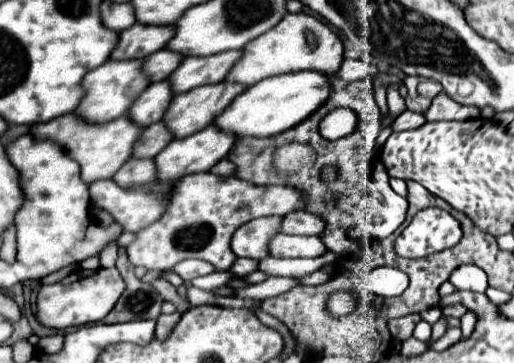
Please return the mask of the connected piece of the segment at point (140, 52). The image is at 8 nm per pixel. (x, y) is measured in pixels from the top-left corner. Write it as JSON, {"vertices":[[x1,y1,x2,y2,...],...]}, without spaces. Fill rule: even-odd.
{"vertices":[[136,22,132,28,120,32,120,42,118,48,112,52,112,60,132,60,132,58,148,58,152,52,158,52,172,40,172,26,146,26]]}

